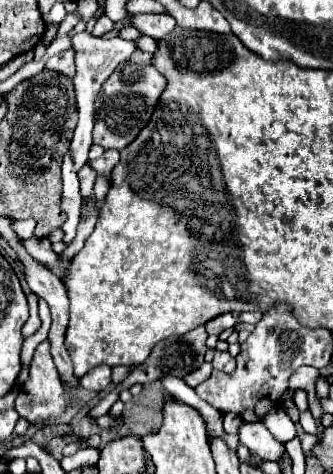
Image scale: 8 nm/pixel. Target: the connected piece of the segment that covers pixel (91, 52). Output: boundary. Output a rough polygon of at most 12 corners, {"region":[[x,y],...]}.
{"region":[[77,33],[73,79],[79,123],[71,141],[77,171],[87,161],[95,99],[135,41]]}

